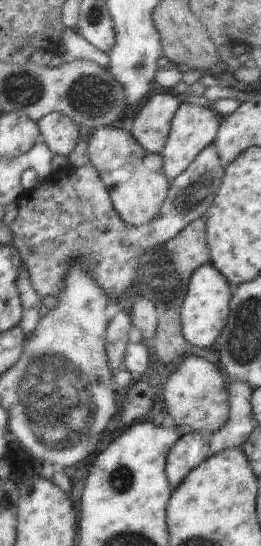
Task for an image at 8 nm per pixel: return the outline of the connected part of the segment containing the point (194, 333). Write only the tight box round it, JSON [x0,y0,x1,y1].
[179,263,233,346]

